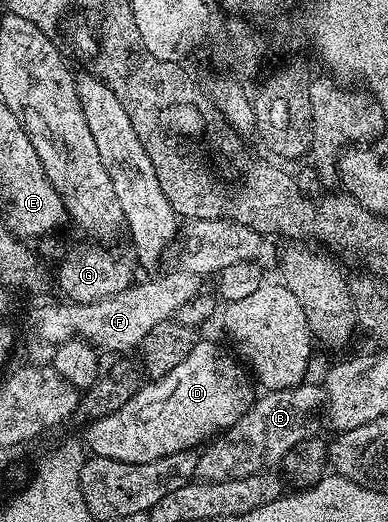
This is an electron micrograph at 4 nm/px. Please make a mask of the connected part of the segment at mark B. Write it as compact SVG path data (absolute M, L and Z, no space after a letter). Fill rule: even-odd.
M303 382L288 389L278 389L276 391L265 391L263 393L264 397L257 399L253 403L251 408L246 410L246 414L242 414L242 418L238 418L238 422L234 422L234 426L225 428L223 432L219 433L215 438L209 439L207 443L199 449L198 455L196 457L196 474L195 479L197 481L205 480L206 482L226 482L227 480L237 480L238 478L246 478L250 474L258 474L259 472L265 471L269 466L276 466L283 461L286 454L290 454L290 450L294 450L294 446L298 446L298 442L303 440L308 440L314 435L317 435L322 428L322 413L324 411L324 389L319 383L310 384L311 382Z

